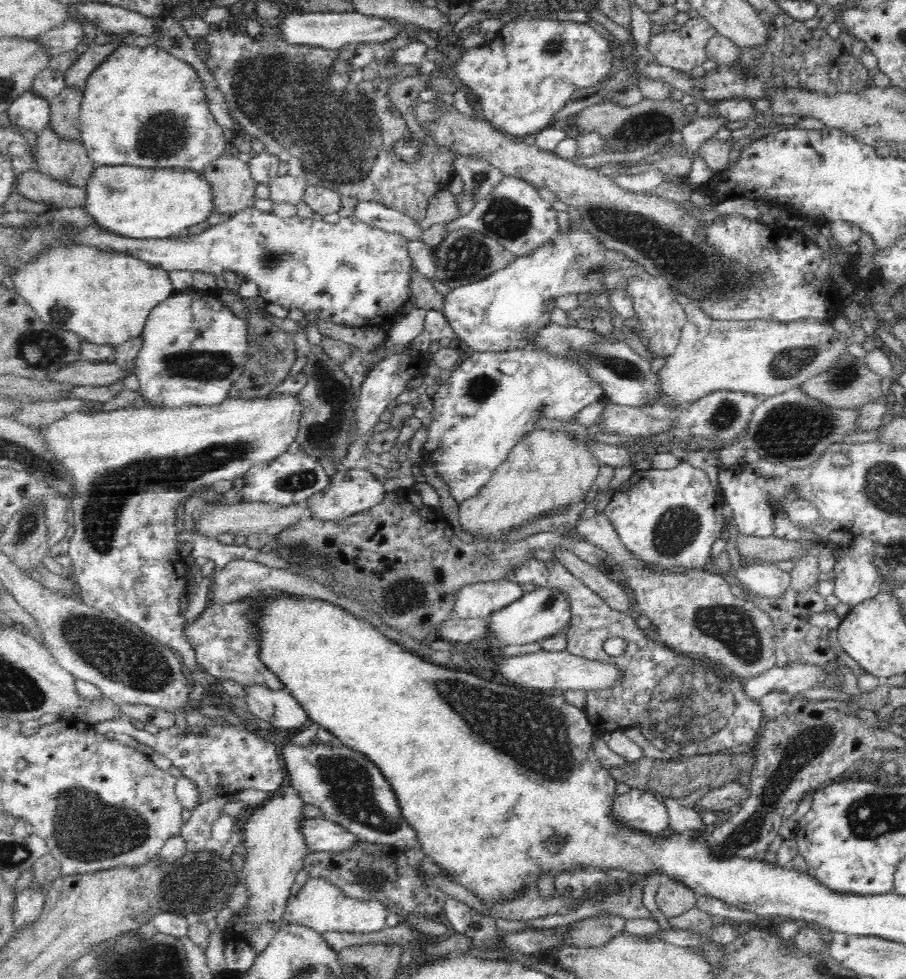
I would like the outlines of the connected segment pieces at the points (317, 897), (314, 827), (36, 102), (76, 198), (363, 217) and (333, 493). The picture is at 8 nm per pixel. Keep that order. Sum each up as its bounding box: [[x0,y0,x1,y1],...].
[[284,878,389,933],[298,816,358,851],[7,91,50,136],[13,170,88,208],[355,200,424,240],[304,463,387,520]]

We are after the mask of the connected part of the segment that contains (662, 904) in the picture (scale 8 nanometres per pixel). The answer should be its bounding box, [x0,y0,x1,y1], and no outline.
[656,877,698,917]

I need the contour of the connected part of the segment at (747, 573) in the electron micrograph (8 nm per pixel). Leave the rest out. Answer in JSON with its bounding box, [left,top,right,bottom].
[731,563,791,596]

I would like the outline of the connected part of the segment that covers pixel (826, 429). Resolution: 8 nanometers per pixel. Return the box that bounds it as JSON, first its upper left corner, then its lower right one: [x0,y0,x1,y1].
[720,387,861,468]

